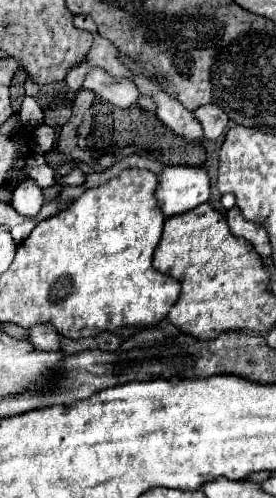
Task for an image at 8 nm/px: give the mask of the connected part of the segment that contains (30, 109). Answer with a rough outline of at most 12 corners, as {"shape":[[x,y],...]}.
{"shape":[[24,97],[20,121],[36,127],[44,121],[44,113],[34,97]]}

